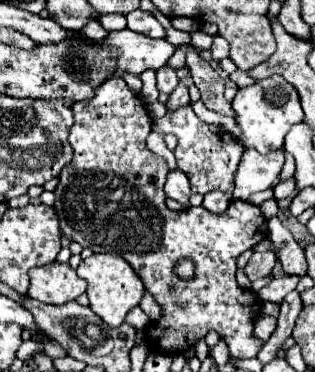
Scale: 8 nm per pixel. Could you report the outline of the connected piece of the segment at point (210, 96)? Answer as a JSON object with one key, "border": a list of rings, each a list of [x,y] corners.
{"border":[[[178,45],[176,49],[186,49],[186,69],[190,71],[194,85],[202,93],[202,103],[212,111],[218,111],[222,115],[232,115],[230,103],[224,99],[224,81],[212,69],[212,65],[204,61],[192,45]]]}

